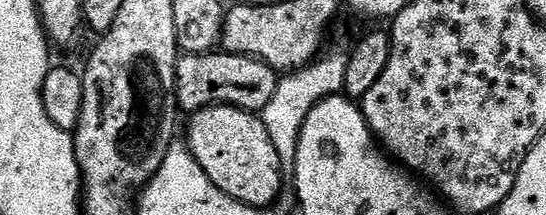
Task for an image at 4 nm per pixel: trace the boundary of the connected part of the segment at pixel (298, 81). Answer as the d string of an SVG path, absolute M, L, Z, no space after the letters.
M344 52L327 54L325 53L319 60L313 62L311 66L281 77L277 81L274 96L270 96L270 104L266 104L262 112L264 123L270 132L270 140L280 157L281 167L292 168L296 165L296 149L302 132L302 124L306 124L306 116L310 116L310 112L323 98L337 97L343 91L348 54Z

